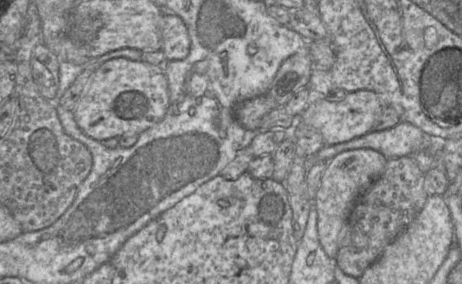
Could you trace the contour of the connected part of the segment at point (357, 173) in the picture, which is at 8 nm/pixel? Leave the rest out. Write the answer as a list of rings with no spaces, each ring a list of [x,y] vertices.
[[[352,149],[343,151],[328,161],[321,183],[313,200],[317,211],[317,231],[325,253],[335,260],[341,236],[356,201],[384,172],[387,159],[373,149]]]

